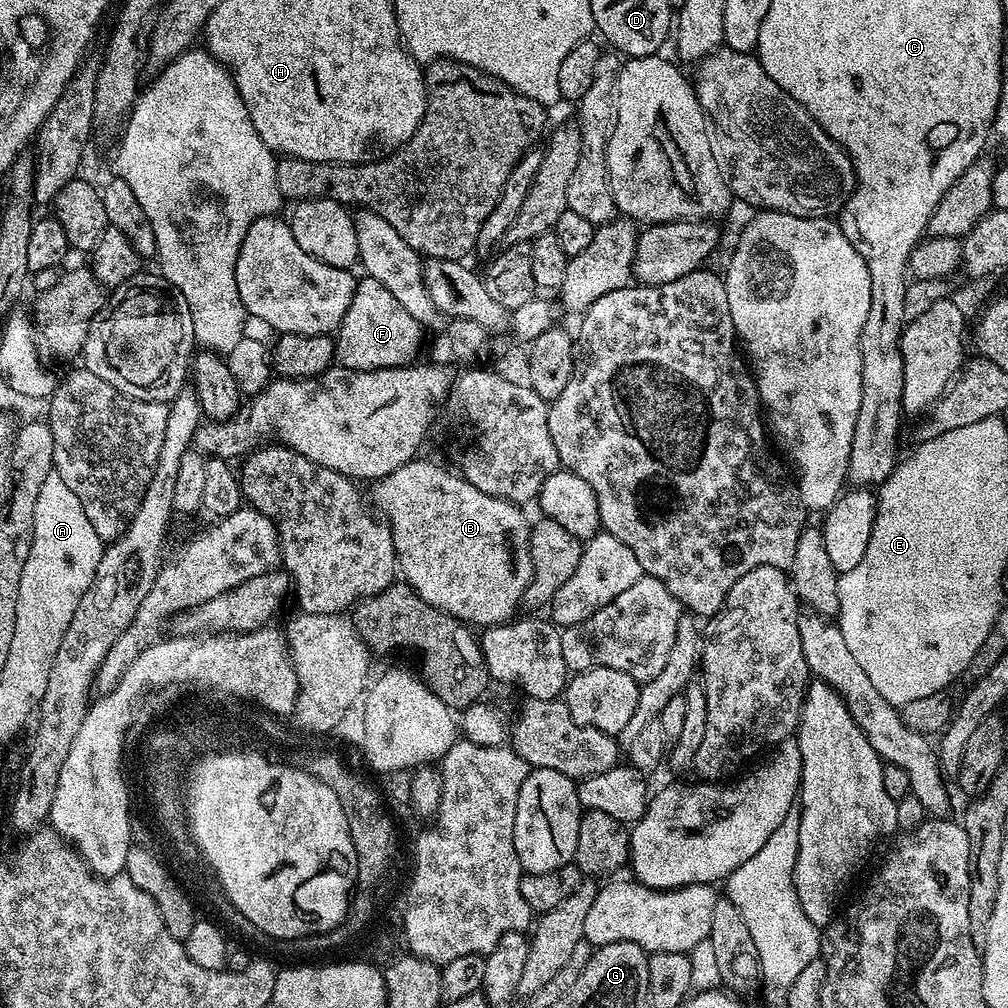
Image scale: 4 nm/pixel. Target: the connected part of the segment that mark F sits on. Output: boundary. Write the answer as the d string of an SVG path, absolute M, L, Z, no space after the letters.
M365 275L357 279L354 298L350 298L350 306L334 333L334 356L339 367L359 372L402 368L419 357L416 355L420 352L420 332L421 324L406 314L402 302L398 302L382 282Z

